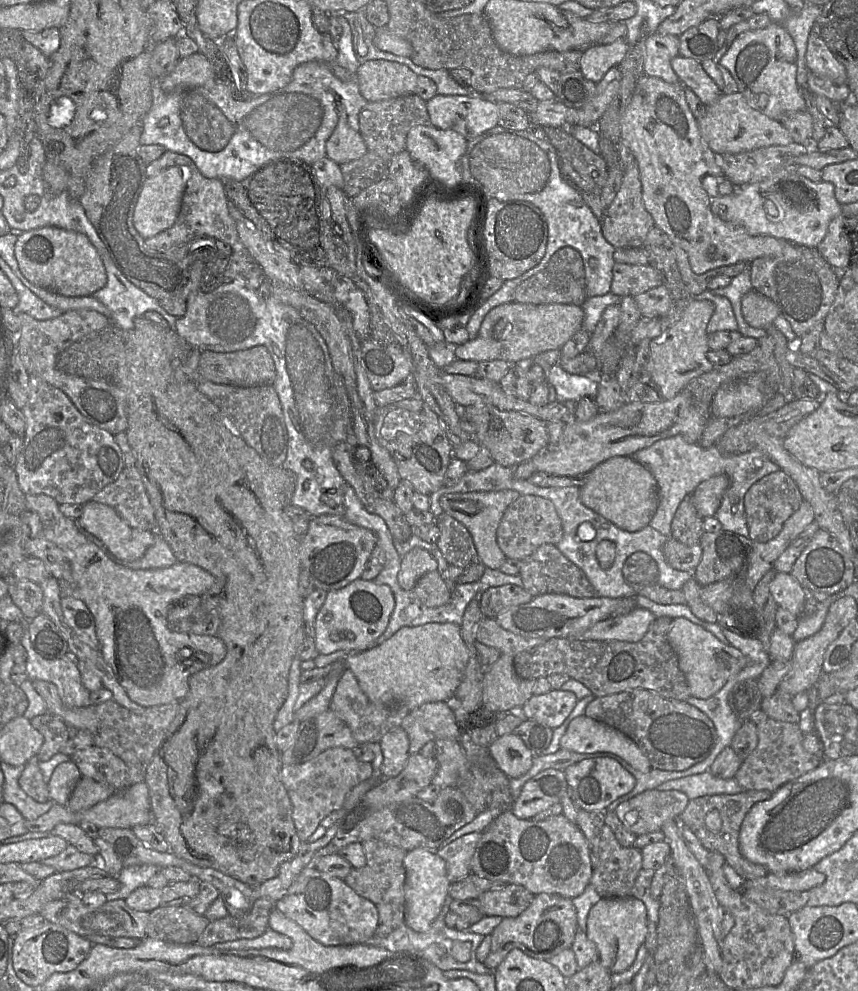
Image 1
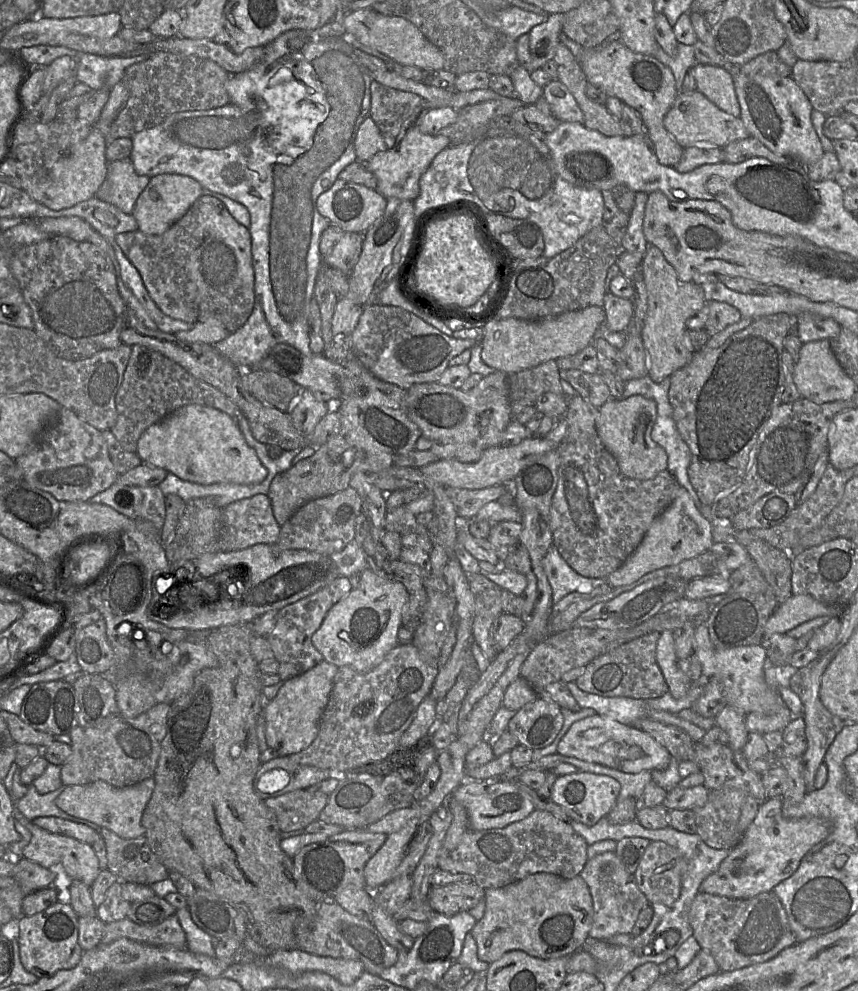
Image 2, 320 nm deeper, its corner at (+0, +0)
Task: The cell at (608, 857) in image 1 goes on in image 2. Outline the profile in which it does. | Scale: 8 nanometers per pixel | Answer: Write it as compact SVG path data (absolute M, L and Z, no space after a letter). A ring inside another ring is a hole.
M604 852L587 860L580 876L587 884L593 902L591 939L607 940L617 934L630 934L640 911L649 901L638 888L635 877L629 873L615 852Z

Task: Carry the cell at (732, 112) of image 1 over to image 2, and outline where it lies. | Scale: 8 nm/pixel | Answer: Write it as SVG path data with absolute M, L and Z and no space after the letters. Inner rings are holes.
M701 92L679 93L663 124L665 129L686 149L692 146L717 146L724 148L730 142L750 137L742 119L718 108Z

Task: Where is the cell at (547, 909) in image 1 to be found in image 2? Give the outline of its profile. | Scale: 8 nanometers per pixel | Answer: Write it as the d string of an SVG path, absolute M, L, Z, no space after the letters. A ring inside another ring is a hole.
M535 873L496 889L485 890L485 913L476 921L471 935L480 961L492 963L512 950L521 950L540 959L569 957L580 950L589 936L593 922L593 902L589 888L579 875L566 879L550 873Z

